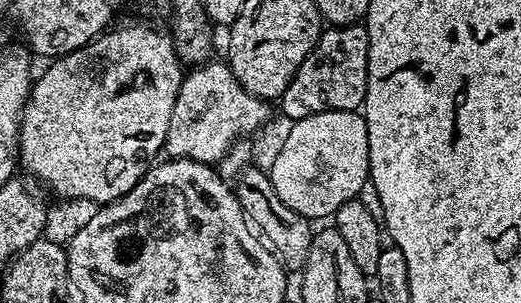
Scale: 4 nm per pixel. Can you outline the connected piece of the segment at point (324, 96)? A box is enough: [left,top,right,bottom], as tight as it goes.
[279,25,369,120]

